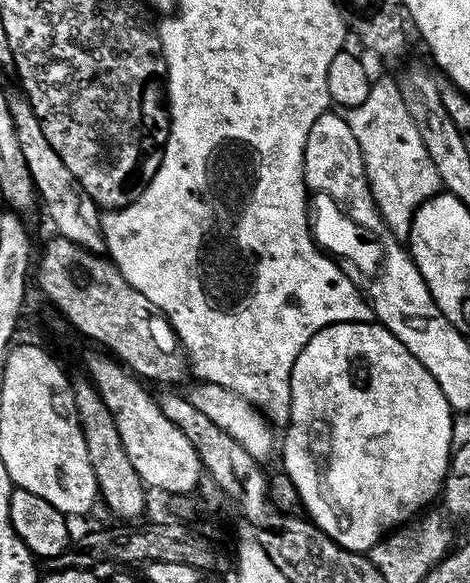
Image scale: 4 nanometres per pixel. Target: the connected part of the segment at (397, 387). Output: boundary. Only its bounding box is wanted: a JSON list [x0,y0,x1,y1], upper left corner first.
[282,322,454,554]

